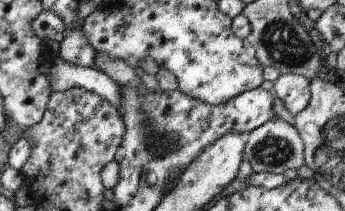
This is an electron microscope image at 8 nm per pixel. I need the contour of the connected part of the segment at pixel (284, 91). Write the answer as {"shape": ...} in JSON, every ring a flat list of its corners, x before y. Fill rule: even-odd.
{"shape":[[280,75,272,86,272,93,276,94,284,102,288,112,296,117,309,104,311,83,303,75]]}

